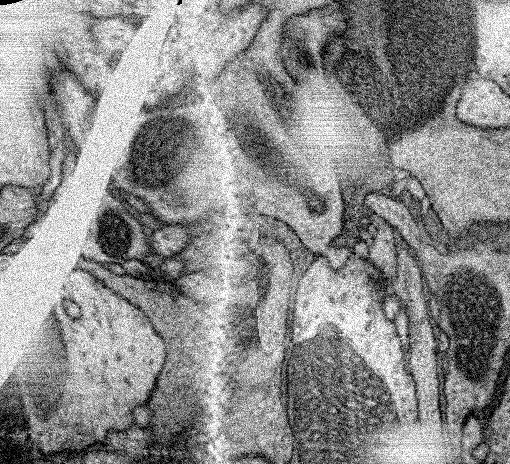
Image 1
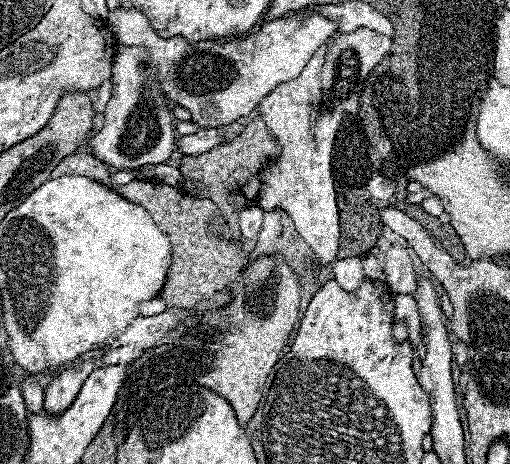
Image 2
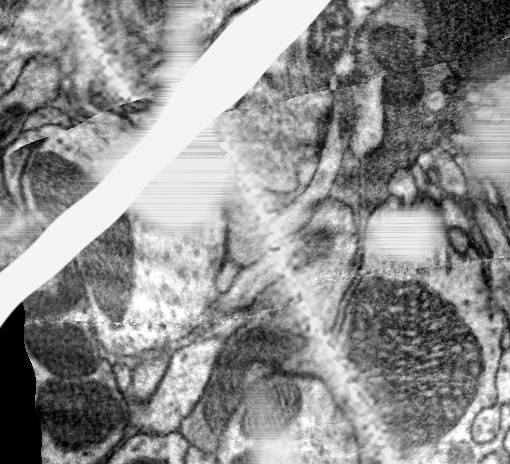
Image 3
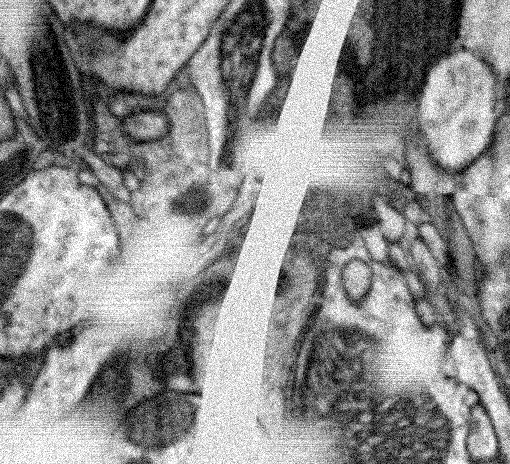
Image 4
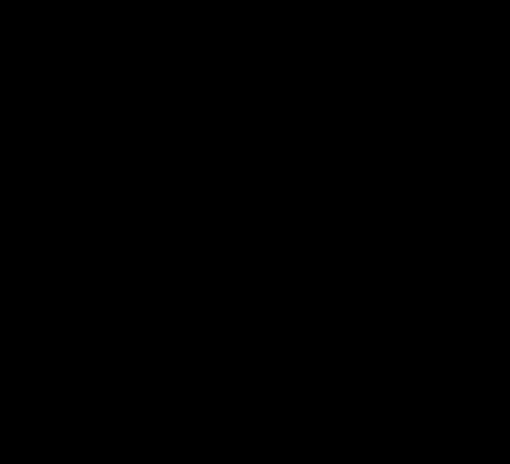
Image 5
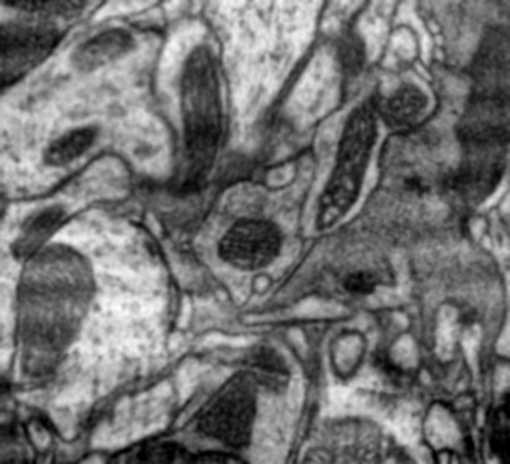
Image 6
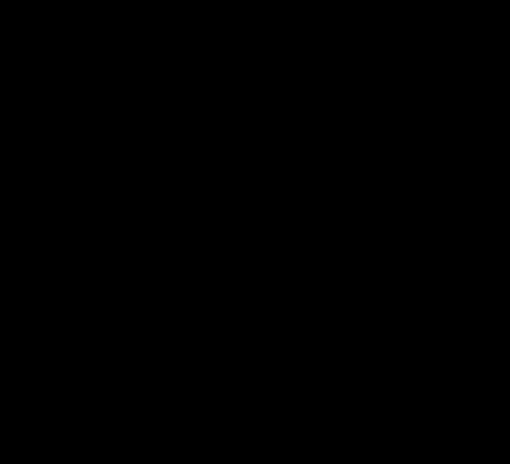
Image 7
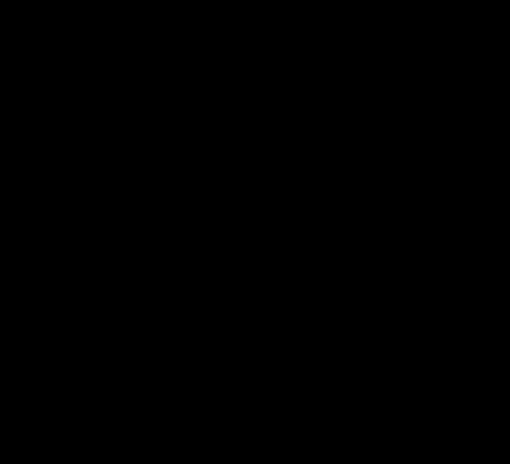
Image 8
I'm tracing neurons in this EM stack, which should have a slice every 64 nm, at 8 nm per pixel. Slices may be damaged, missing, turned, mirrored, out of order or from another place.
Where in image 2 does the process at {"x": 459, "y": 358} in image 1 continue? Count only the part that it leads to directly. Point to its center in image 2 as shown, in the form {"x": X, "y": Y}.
{"x": 497, "y": 309}

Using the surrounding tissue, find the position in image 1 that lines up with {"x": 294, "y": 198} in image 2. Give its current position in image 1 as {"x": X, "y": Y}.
{"x": 293, "y": 206}

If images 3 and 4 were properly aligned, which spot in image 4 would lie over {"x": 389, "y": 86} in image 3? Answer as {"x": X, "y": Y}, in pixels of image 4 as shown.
{"x": 261, "y": 119}

